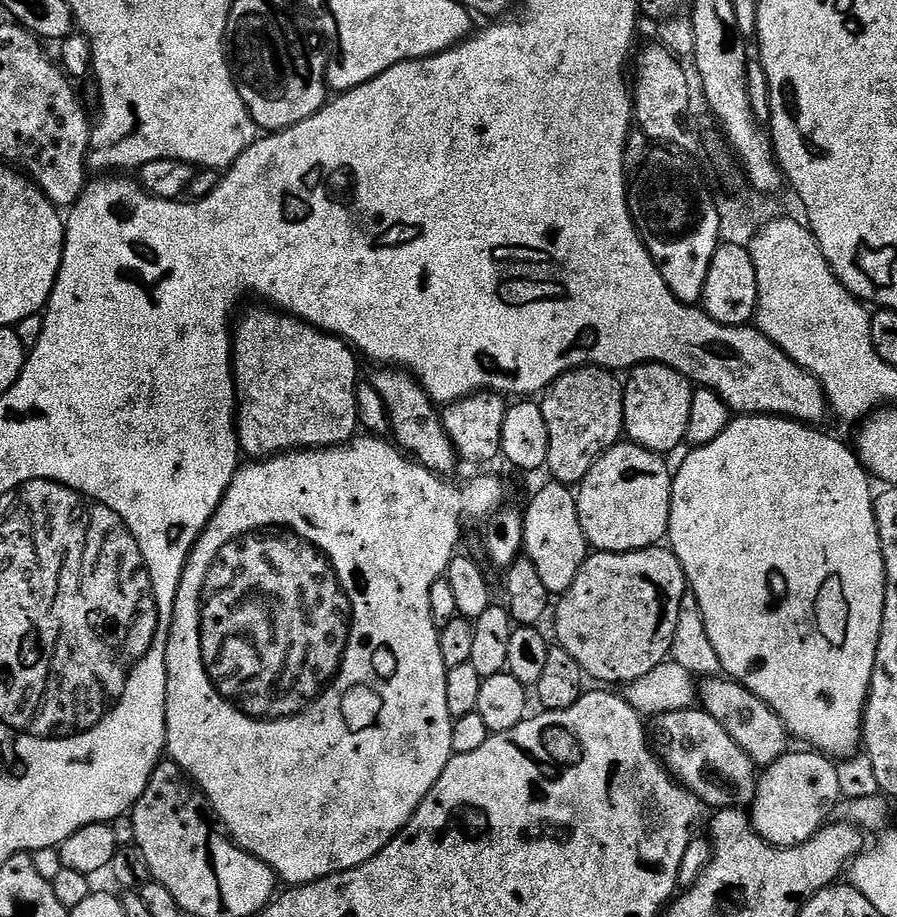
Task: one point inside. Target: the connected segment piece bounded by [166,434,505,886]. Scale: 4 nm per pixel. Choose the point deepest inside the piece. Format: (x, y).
(323, 792)

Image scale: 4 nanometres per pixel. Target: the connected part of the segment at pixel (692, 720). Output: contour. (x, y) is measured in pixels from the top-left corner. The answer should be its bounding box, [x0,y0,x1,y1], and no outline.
[650,706,758,810]

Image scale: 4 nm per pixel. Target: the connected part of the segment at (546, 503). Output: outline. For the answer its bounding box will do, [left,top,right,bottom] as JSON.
[522,483,590,594]

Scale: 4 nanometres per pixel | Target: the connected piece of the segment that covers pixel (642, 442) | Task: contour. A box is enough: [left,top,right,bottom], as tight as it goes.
[623,364,694,454]

